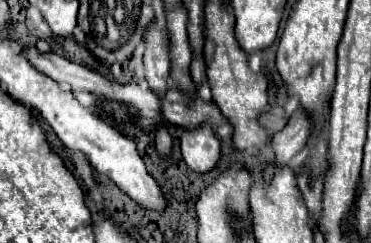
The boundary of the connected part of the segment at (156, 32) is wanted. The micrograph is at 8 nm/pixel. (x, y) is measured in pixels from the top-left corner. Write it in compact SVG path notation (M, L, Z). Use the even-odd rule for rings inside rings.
M151 22L147 32L145 32L145 56L143 56L143 64L145 64L145 80L149 82L149 90L153 90L155 94L165 94L167 90L167 76L171 70L171 60L165 52L163 40L165 40L165 32L157 22Z

